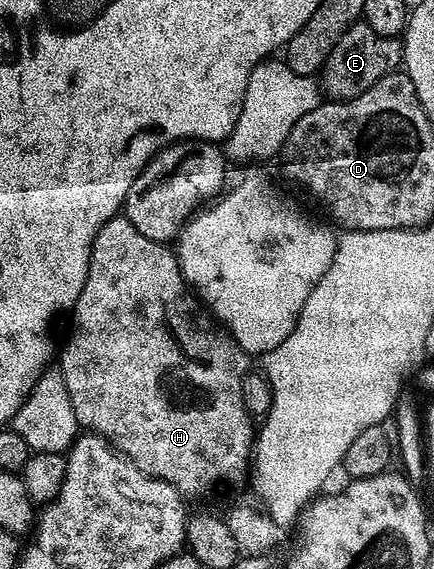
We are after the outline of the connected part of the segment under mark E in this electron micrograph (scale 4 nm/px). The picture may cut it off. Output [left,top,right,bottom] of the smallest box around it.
[320,20,402,101]

